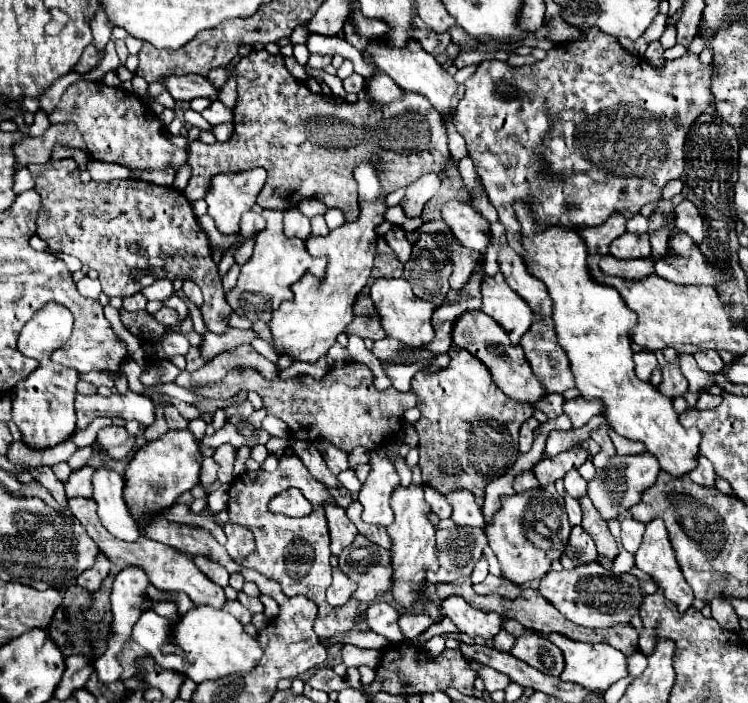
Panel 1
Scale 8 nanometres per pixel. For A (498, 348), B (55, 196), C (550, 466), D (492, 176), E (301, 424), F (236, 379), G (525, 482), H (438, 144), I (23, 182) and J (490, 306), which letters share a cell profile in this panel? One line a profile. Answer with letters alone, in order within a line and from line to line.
A
B
C
D
E F
G
H
I
J

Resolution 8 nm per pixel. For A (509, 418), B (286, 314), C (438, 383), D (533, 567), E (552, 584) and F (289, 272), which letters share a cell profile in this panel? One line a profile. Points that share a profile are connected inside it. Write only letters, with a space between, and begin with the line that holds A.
A C
B
D
E
F

